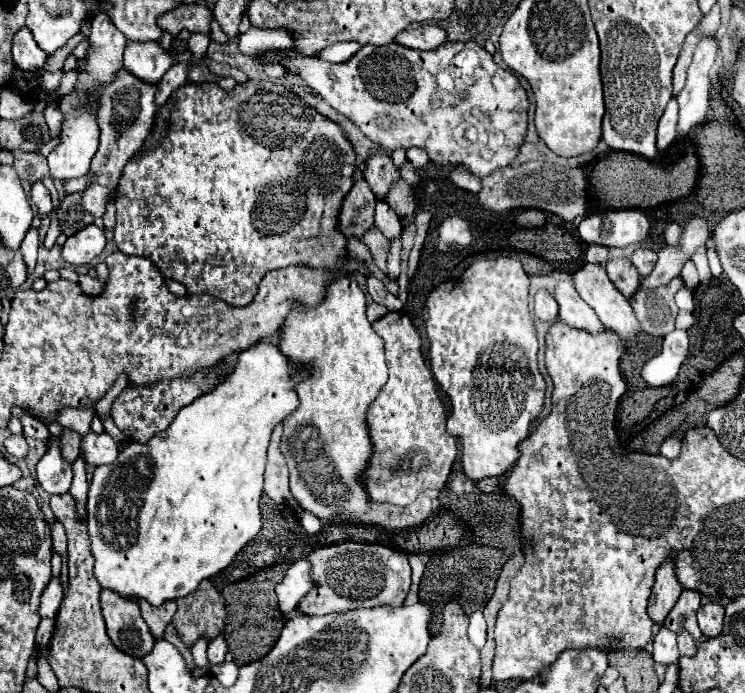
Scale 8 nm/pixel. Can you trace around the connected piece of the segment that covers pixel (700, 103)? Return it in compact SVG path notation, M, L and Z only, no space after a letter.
M702 36L696 50L692 64L688 68L688 82L684 90L676 96L680 104L680 120L678 120L678 132L684 136L690 132L692 126L704 120L708 110L708 72L716 60L716 40L714 36Z

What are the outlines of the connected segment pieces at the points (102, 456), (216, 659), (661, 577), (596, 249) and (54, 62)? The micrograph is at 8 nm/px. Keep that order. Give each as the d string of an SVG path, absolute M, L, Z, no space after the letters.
M88 432L82 438L82 446L80 446L80 456L84 458L86 464L90 466L102 466L102 464L112 464L118 456L118 446L112 440L112 436L108 432L96 434L96 432Z
M220 634L220 636L212 638L212 640L210 640L210 644L208 644L208 662L210 662L212 666L214 666L214 664L224 662L226 652L228 652L228 644L226 644L224 636Z
M668 560L668 564L660 568L660 572L656 572L656 584L652 588L652 596L648 602L648 616L652 618L654 624L664 626L664 620L668 612L674 608L674 604L678 602L682 590L684 588L674 574L674 564L672 560Z
M592 244L592 246L588 246L588 250L586 250L584 256L586 256L588 262L596 262L596 264L600 264L600 262L606 262L606 260L608 260L608 248L606 248L606 246Z
M82 32L73 36L62 48L48 56L43 69L49 72L61 70L67 57L72 54L79 42L84 39Z

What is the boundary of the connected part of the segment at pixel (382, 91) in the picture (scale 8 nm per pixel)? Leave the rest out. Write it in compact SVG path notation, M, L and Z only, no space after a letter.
M390 42L388 46L362 46L360 52L356 52L356 56L352 56L352 60L348 62L342 62L342 64L328 64L324 62L322 58L308 58L308 56L288 56L288 60L284 58L282 60L282 66L292 72L292 74L298 74L312 90L320 92L320 96L332 106L336 108L338 112L342 112L344 116L348 116L372 142L376 142L378 146L382 146L384 150L392 152L396 148L412 148L412 146L418 146L418 148L424 148L428 154L430 154L430 160L438 166L466 166L474 176L488 176L488 172L494 172L496 168L504 168L508 166L516 154L518 154L518 146L524 142L524 134L526 134L526 124L528 124L528 94L526 90L522 88L520 80L500 68L494 60L492 60L492 54L488 54L482 46L478 44L460 44L460 42L444 42L440 44L438 48L434 50L428 50L428 52L422 52L422 50L410 50L410 48L404 48L400 44L394 44Z

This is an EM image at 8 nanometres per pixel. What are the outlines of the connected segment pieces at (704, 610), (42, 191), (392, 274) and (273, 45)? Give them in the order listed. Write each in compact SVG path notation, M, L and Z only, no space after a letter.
M708 602L698 610L698 624L706 638L714 638L722 632L724 606L718 602Z
M36 182L32 186L32 192L30 192L30 202L38 208L38 212L42 216L48 216L52 212L52 200L50 200L50 192L48 188L42 184L42 182Z
M400 236L390 240L390 250L388 250L388 280L398 280L400 276Z
M250 28L240 38L240 52L246 56L256 56L260 52L276 52L280 48L292 48L292 36L288 30L258 30Z

